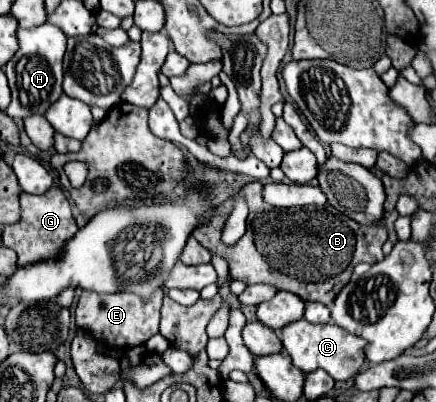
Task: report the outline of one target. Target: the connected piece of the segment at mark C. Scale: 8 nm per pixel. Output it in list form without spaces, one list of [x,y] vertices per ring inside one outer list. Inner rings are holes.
[[[300,319],[282,329],[282,345],[288,351],[288,355],[292,357],[292,363],[298,369],[302,369],[304,373],[324,369],[332,379],[346,381],[360,371],[364,363],[364,347],[368,345],[368,341],[344,331],[342,327],[334,323],[312,325],[306,319]]]

